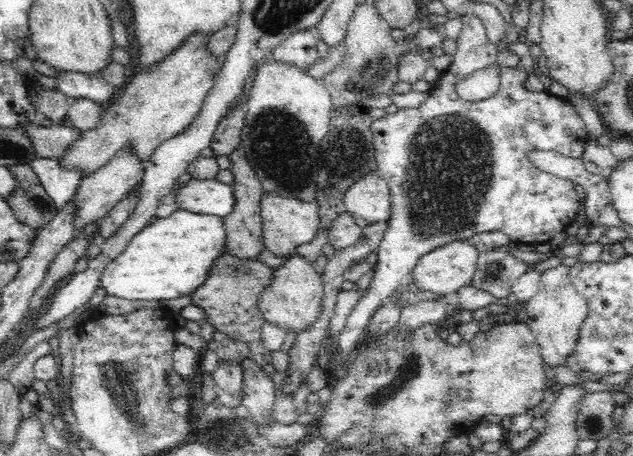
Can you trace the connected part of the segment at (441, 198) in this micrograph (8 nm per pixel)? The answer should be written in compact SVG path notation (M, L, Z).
M461 16L462 18L462 32L459 38L456 38L456 52L452 55L452 62L448 66L448 70L441 72L436 82L431 84L431 89L428 92L428 97L417 108L399 108L397 112L385 114L379 119L374 119L369 124L369 130L372 133L372 143L374 148L374 159L376 159L377 170L376 173L380 178L387 181L390 194L391 194L391 211L389 219L387 220L386 232L384 233L382 242L378 245L376 255L373 257L373 270L372 279L369 281L370 287L367 290L364 298L358 301L358 304L351 310L348 315L346 324L338 336L338 352L333 360L329 363L330 372L335 371L344 361L352 359L356 356L356 344L361 335L365 333L365 328L370 322L371 316L380 308L384 306L392 294L397 292L397 288L401 285L402 281L409 277L411 270L418 264L422 256L432 252L435 248L444 246L445 244L454 241L466 241L472 235L480 234L481 232L492 232L500 230L510 238L511 241L517 243L536 245L538 243L549 242L555 234L564 231L570 224L573 224L577 218L578 208L580 208L580 200L578 194L574 189L575 183L568 179L561 179L547 172L542 172L535 164L528 158L528 152L532 150L542 150L543 152L558 152L567 157L581 158L585 152L586 144L590 141L588 130L585 128L584 121L576 113L574 106L565 98L553 95L548 90L543 91L530 91L526 89L525 83L528 78L528 72L520 66L516 71L502 70L501 71L501 86L494 96L481 100L480 102L468 101L460 98L456 92L456 86L468 78L470 74L484 70L484 68L498 68L496 65L496 58L498 50L497 46L489 42L487 38L487 31L484 24L478 19L478 16Z

